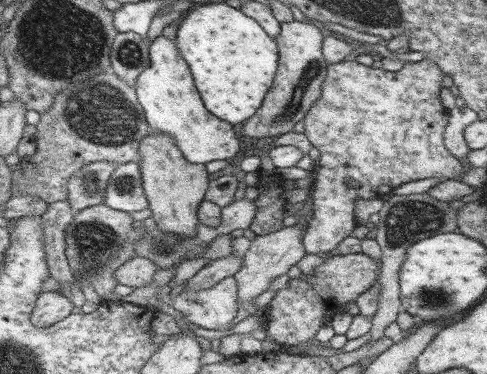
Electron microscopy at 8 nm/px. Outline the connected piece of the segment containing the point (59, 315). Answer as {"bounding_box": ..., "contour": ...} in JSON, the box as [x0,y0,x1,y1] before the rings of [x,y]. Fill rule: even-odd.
{"bounding_box":[31,292,79,327],"contour":[[[42,292],[33,309],[31,320],[35,326],[48,327],[60,323],[79,310],[74,303],[60,292]]]}

